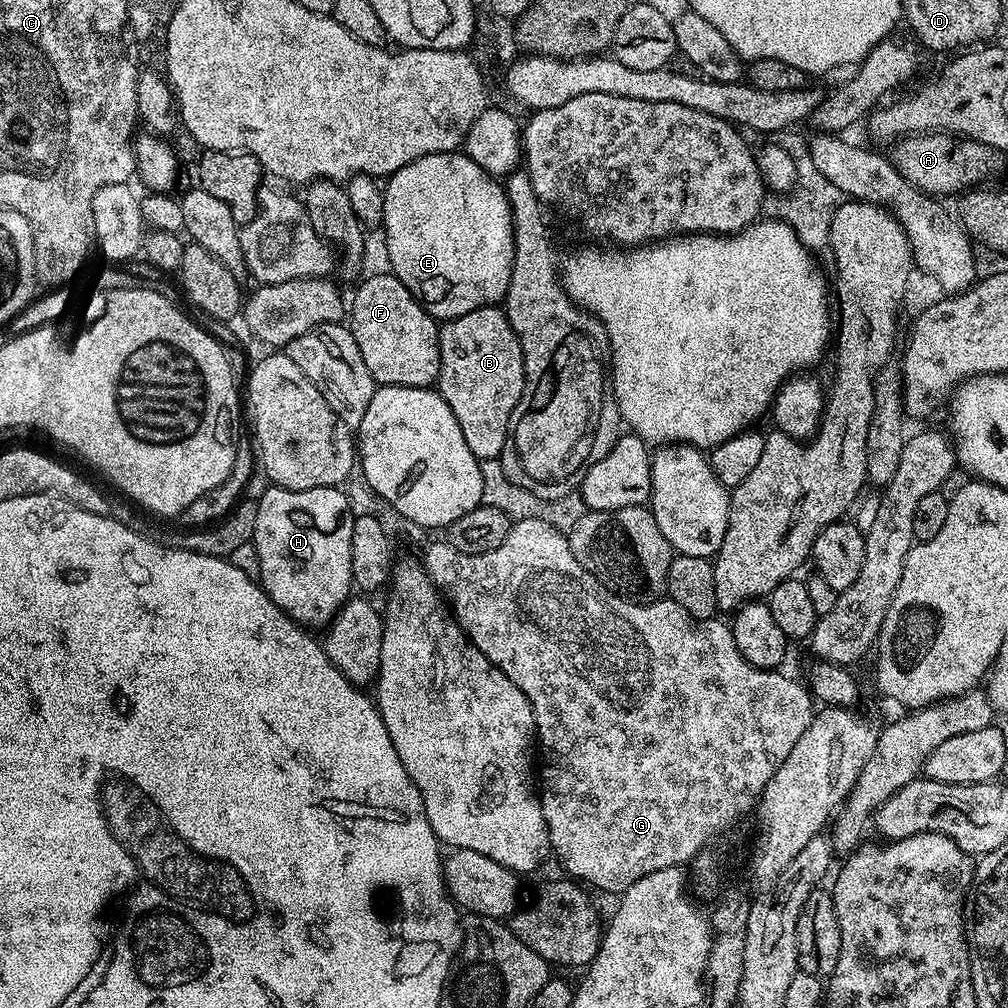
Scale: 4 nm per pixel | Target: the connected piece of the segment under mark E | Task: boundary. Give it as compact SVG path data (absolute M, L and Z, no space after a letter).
M463 151L439 152L418 158L402 170L393 172L387 177L384 189L384 244L388 247L388 260L392 263L390 268L391 275L396 276L407 288L412 295L424 305L425 310L432 315L438 322L453 320L462 314L470 314L470 310L479 308L491 308L499 305L505 294L508 293L510 286L510 274L512 273L512 263L514 262L514 234L512 233L512 211L508 205L508 195L504 192L504 185L497 177L492 176L478 162L474 162Z

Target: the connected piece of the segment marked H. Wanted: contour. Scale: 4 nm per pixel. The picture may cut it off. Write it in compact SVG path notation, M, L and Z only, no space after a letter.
M268 486L261 496L258 496L256 509L258 510L258 526L256 527L255 545L258 550L258 558L262 562L262 571L260 571L259 583L262 585L264 592L273 602L284 611L291 620L295 620L301 626L307 626L309 629L316 630L316 627L327 626L335 619L337 612L343 607L344 603L351 597L353 589L352 568L353 568L353 522L355 520L355 511L352 512L350 502L347 496L339 487L322 487L311 488L310 490L290 490L289 488L278 488Z

